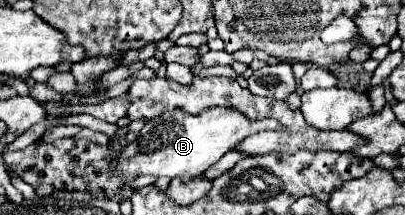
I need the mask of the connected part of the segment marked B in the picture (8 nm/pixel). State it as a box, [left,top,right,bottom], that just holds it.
[112,108,284,178]

